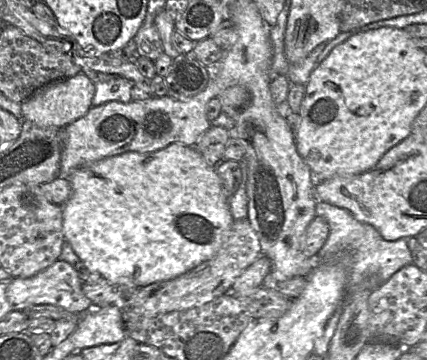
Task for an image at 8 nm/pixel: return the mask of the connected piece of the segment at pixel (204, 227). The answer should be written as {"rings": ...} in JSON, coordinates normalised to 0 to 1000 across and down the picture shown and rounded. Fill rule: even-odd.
{"rings":[[[405,397],[356,422],[293,422],[199,458],[155,497],[166,506],[169,539],[150,567],[138,567],[145,572],[148,589],[150,661],[166,678],[187,725],[206,747],[234,758],[248,778],[267,786],[337,797],[358,783],[396,778],[433,758],[506,703],[548,617],[536,575],[536,547],[522,525],[506,464],[492,461],[454,406]]]}

